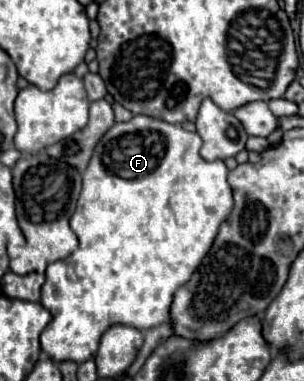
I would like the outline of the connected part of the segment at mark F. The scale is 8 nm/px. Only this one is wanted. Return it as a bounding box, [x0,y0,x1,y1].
[40,115,234,363]

